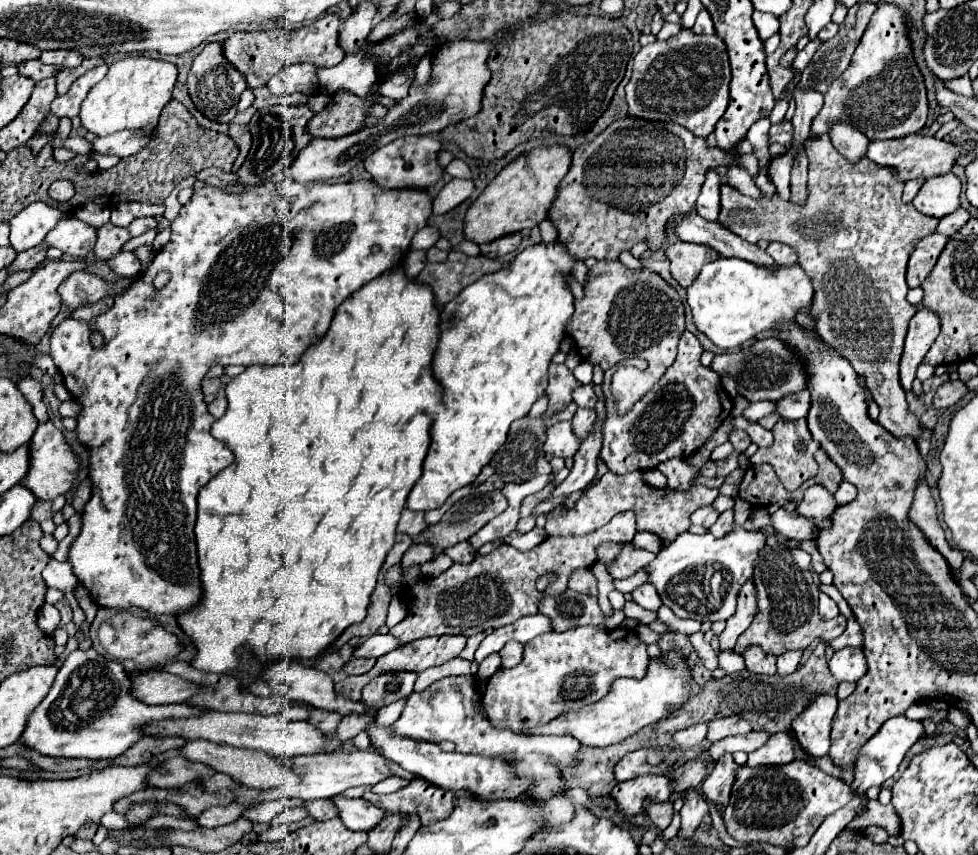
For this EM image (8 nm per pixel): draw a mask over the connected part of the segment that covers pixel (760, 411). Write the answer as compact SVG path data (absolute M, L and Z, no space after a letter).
M773 401L752 402L744 410L742 416L747 420L757 421L758 419L771 414L776 409L776 403Z

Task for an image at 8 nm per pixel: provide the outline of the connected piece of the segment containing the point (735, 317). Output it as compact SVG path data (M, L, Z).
M718 258L710 264L706 264L694 284L688 288L688 304L694 314L694 324L700 332L704 332L718 348L730 350L736 346L742 346L744 342L750 342L756 338L756 334L764 330L774 330L788 326L796 320L796 314L810 306L814 298L814 290L810 284L810 278L800 268L800 264L794 264L792 268L784 268L774 264L770 270L760 268L758 264L752 264L750 260L740 258Z

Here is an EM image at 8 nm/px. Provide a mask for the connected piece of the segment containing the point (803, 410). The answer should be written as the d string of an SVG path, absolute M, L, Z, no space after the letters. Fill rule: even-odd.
M802 390L790 396L784 396L778 400L778 414L788 420L798 420L808 416L808 404L810 404L810 392Z

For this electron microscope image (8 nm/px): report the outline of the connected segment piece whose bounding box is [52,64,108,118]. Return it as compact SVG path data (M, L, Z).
M100 64L92 70L88 70L86 74L82 74L72 86L70 90L64 94L64 96L56 96L54 102L52 102L52 112L58 116L58 118L74 118L78 116L80 112L80 104L82 100L86 98L86 94L90 92L90 88L100 80L104 78L108 66L106 64Z

